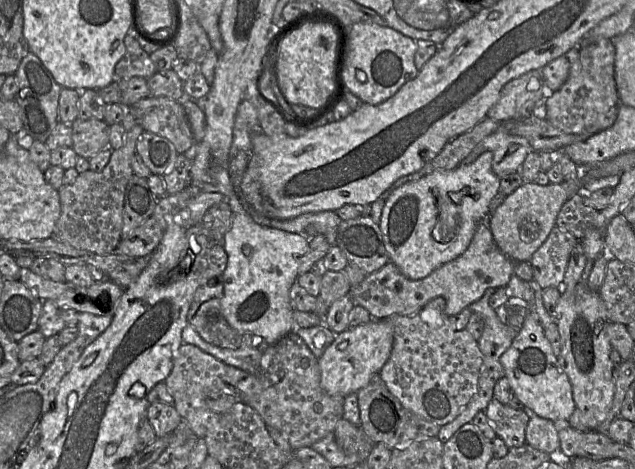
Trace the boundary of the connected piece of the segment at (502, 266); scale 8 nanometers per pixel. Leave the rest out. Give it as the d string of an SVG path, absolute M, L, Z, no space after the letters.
M486 222L480 223L466 251L443 264L421 280L411 280L389 261L379 270L367 275L349 295L354 305L364 307L373 319L388 319L394 315L419 315L443 312L447 316L460 313L480 300L488 289L507 287L514 275L515 262L497 246Z

